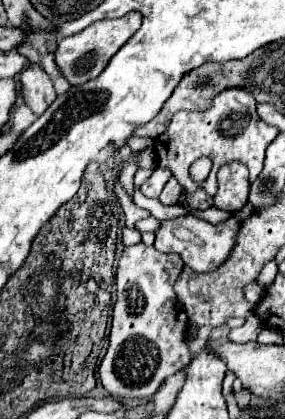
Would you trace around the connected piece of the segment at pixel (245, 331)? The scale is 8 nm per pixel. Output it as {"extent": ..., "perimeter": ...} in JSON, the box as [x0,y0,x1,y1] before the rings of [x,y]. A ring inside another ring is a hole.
{"extent":[228,314,262,342],"perimeter":[[[252,314],[252,316],[244,322],[244,326],[230,330],[228,338],[230,338],[232,342],[250,342],[250,340],[256,340],[256,336],[258,336],[260,330],[262,330],[260,318],[256,318],[256,316]]]}

